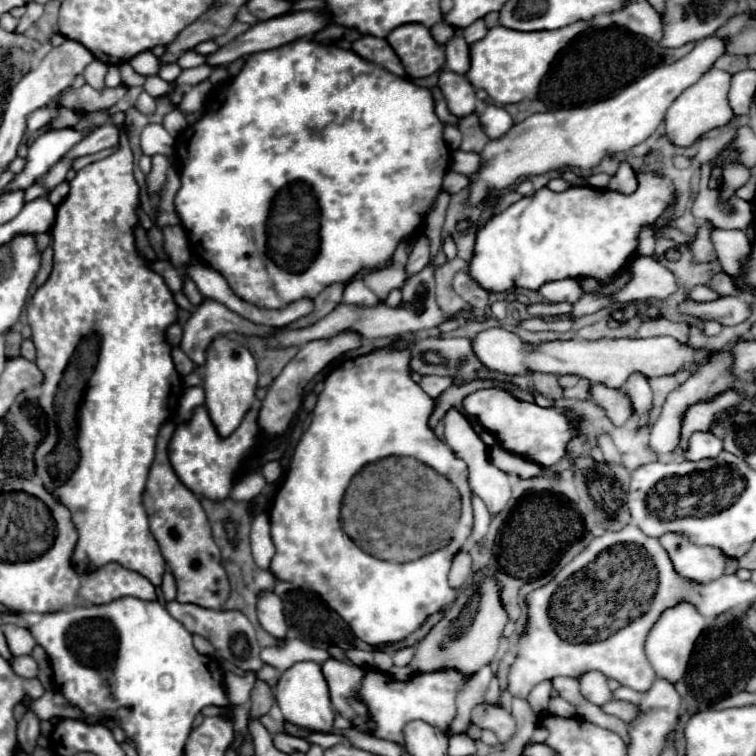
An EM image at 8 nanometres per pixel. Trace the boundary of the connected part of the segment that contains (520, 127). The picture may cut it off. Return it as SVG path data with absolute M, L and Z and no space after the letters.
M706 37L694 45L690 53L674 63L660 65L642 79L628 85L616 97L598 101L590 107L558 109L548 113L534 113L520 123L514 123L510 131L494 141L488 141L480 151L482 167L470 179L468 205L478 205L492 189L506 189L518 179L532 175L544 175L560 169L594 169L604 157L624 153L634 145L648 139L664 121L670 103L690 85L694 85L714 61L726 53L726 39Z

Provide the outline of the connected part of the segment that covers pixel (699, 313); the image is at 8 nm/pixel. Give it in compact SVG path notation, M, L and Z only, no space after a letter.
M720 297L716 301L692 301L686 299L678 305L678 311L684 315L698 317L702 321L718 321L720 325L738 325L742 323L752 307L742 297Z

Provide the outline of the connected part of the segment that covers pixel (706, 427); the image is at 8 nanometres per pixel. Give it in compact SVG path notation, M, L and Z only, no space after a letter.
M724 391L722 395L716 395L710 403L698 403L686 411L686 423L682 425L682 443L686 441L686 435L694 431L710 431L710 425L714 419L718 419L720 413L734 407L740 401L740 395L736 391Z

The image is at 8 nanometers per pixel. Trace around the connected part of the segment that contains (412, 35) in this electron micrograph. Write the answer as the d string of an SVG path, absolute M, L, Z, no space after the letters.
M420 23L396 27L388 35L388 43L402 59L404 71L410 79L428 77L446 63L440 45L430 35L430 29L426 29Z

